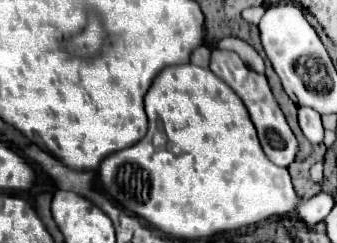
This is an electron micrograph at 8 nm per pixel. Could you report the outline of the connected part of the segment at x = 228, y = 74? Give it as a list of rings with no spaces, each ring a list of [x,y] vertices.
[[[213,50],[211,52],[211,72],[215,76],[219,76],[225,84],[229,84],[237,96],[243,100],[243,104],[247,106],[249,110],[249,116],[259,132],[259,140],[261,140],[261,146],[267,154],[267,158],[277,164],[277,166],[289,166],[293,160],[295,160],[295,154],[297,154],[297,148],[299,148],[299,142],[293,134],[293,130],[289,128],[287,120],[285,120],[285,114],[281,112],[277,100],[273,98],[271,94],[271,88],[267,84],[267,78],[265,74],[257,74],[255,70],[251,70],[235,52],[231,50]]]

